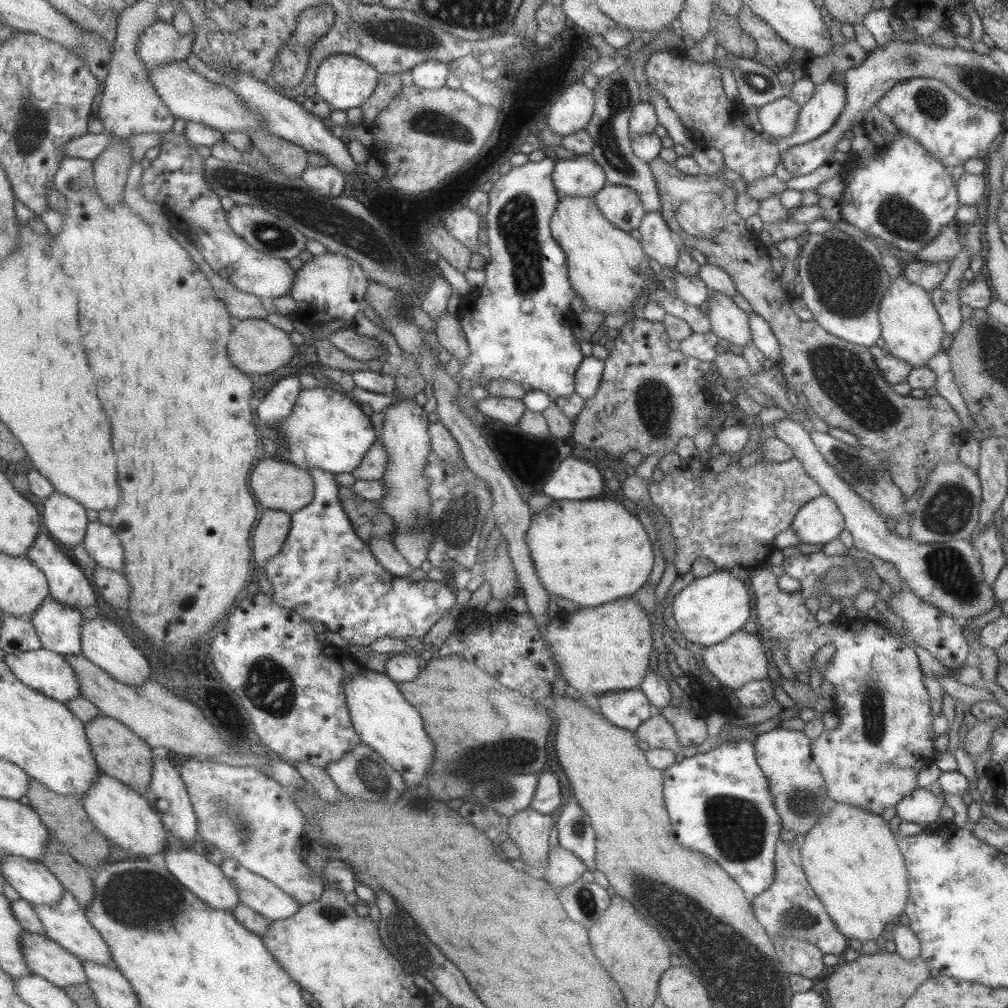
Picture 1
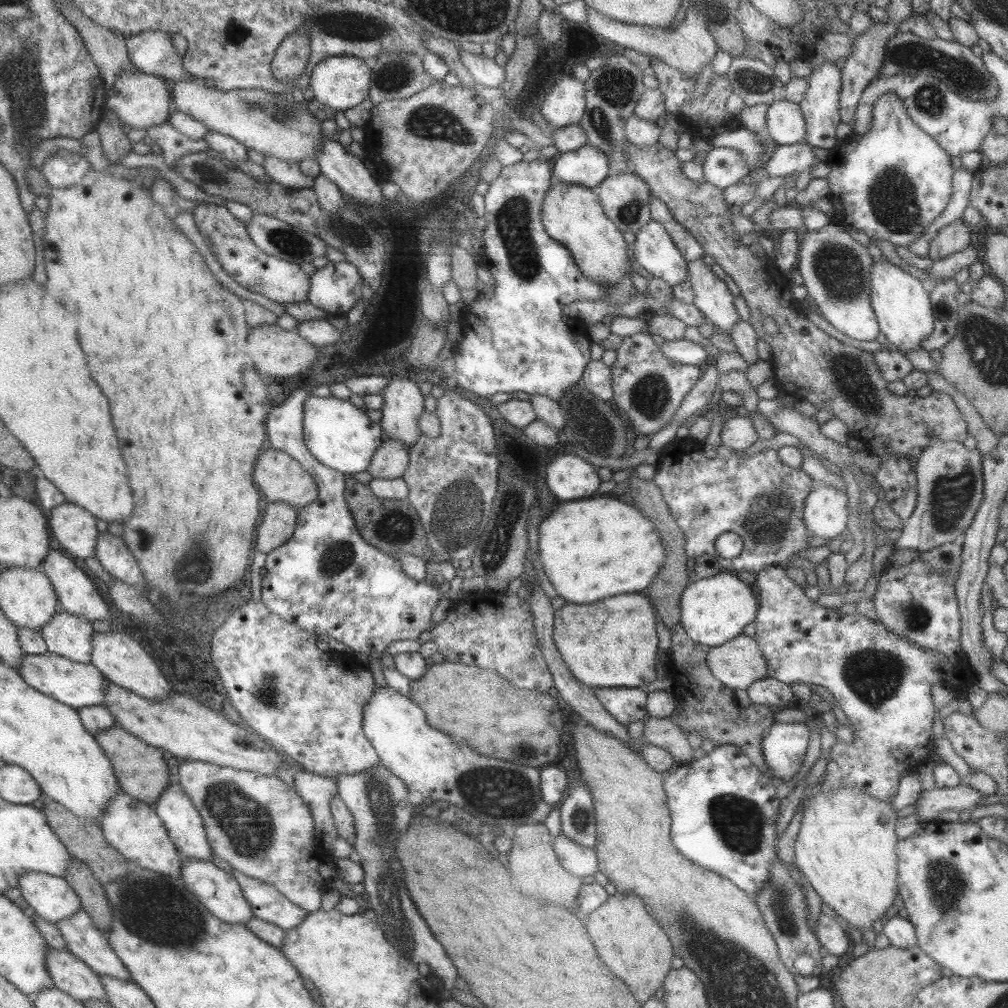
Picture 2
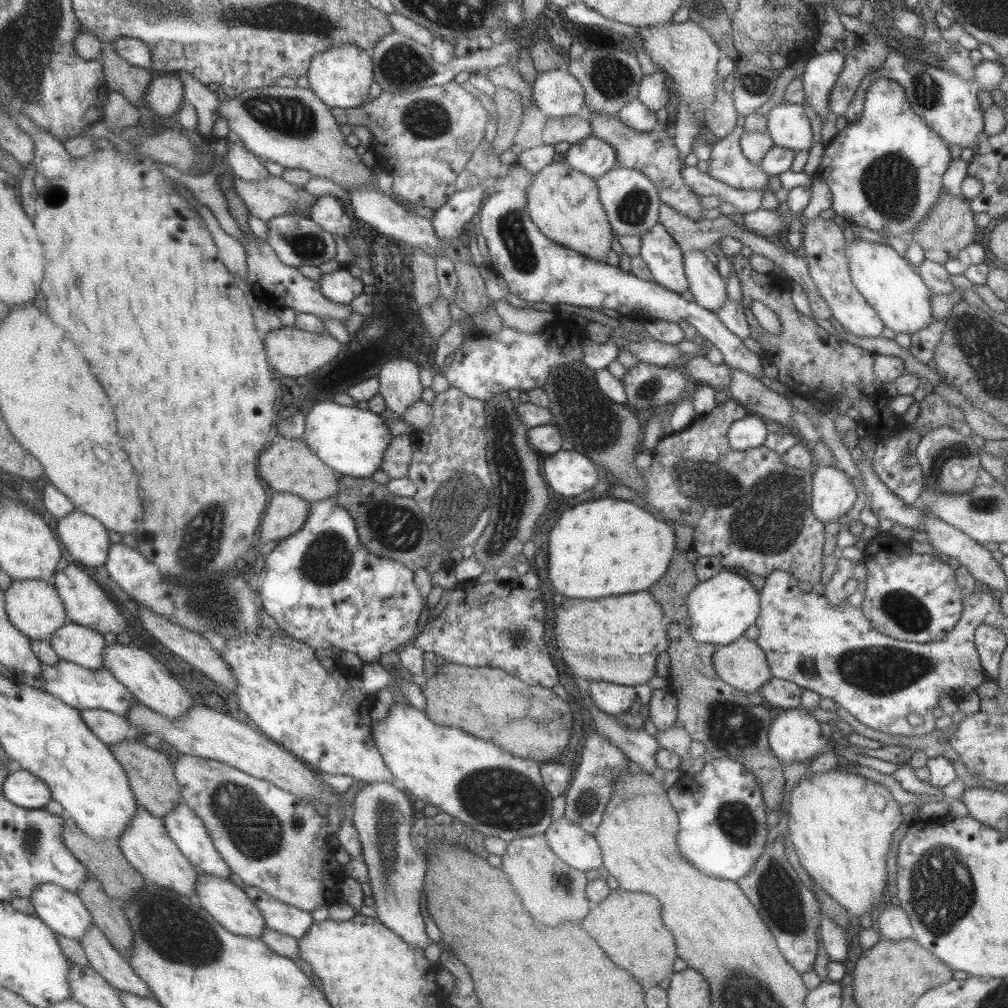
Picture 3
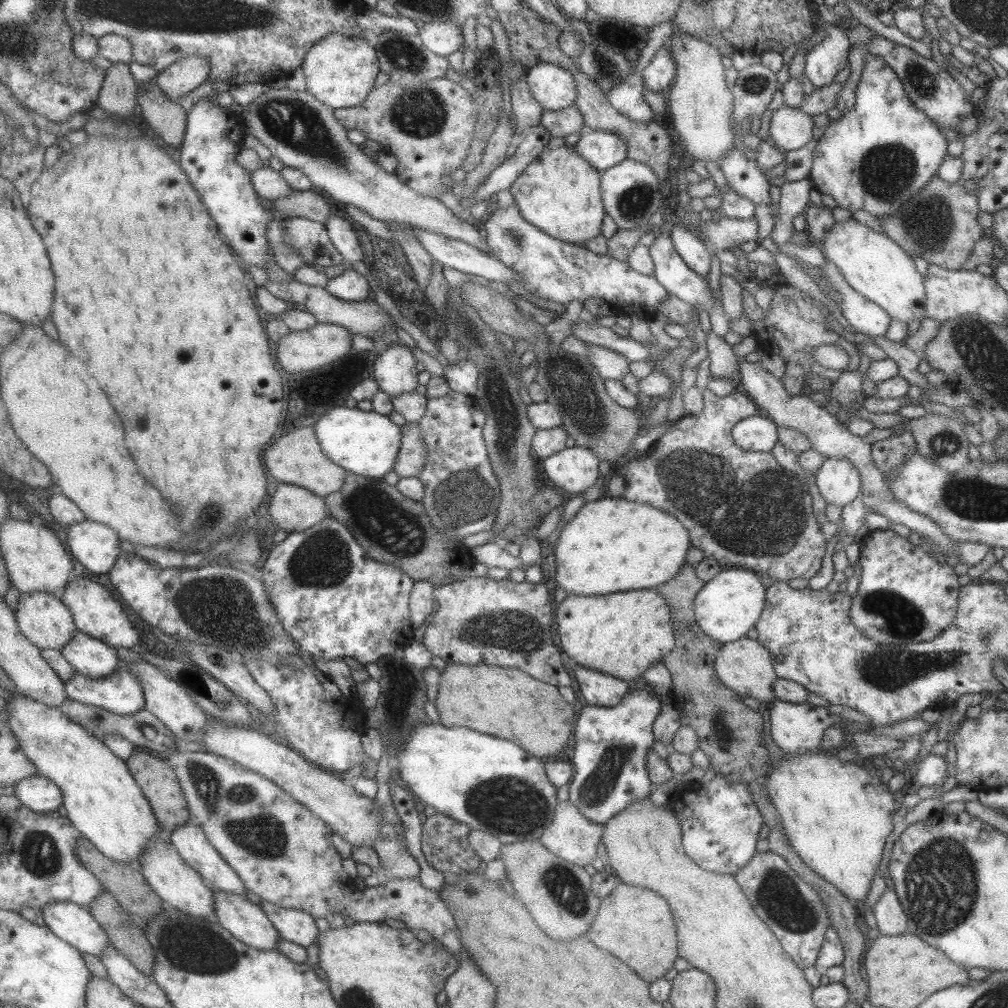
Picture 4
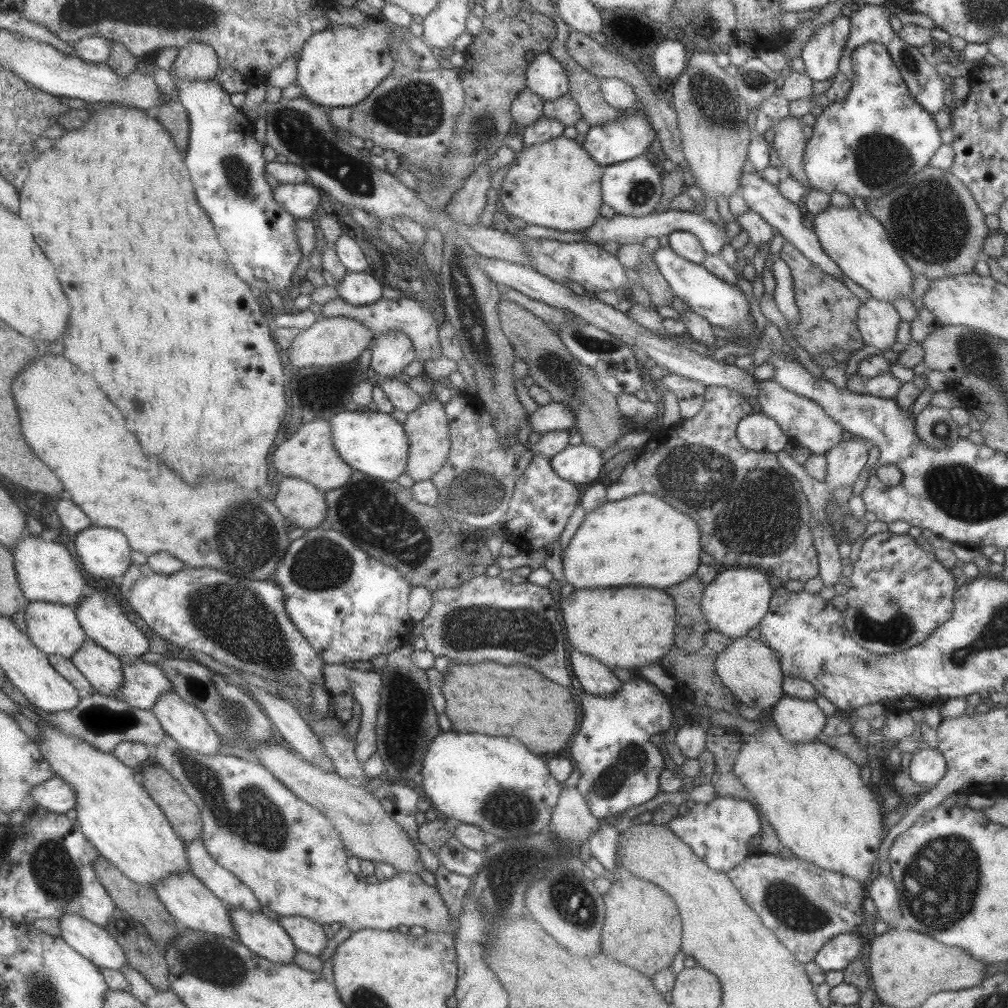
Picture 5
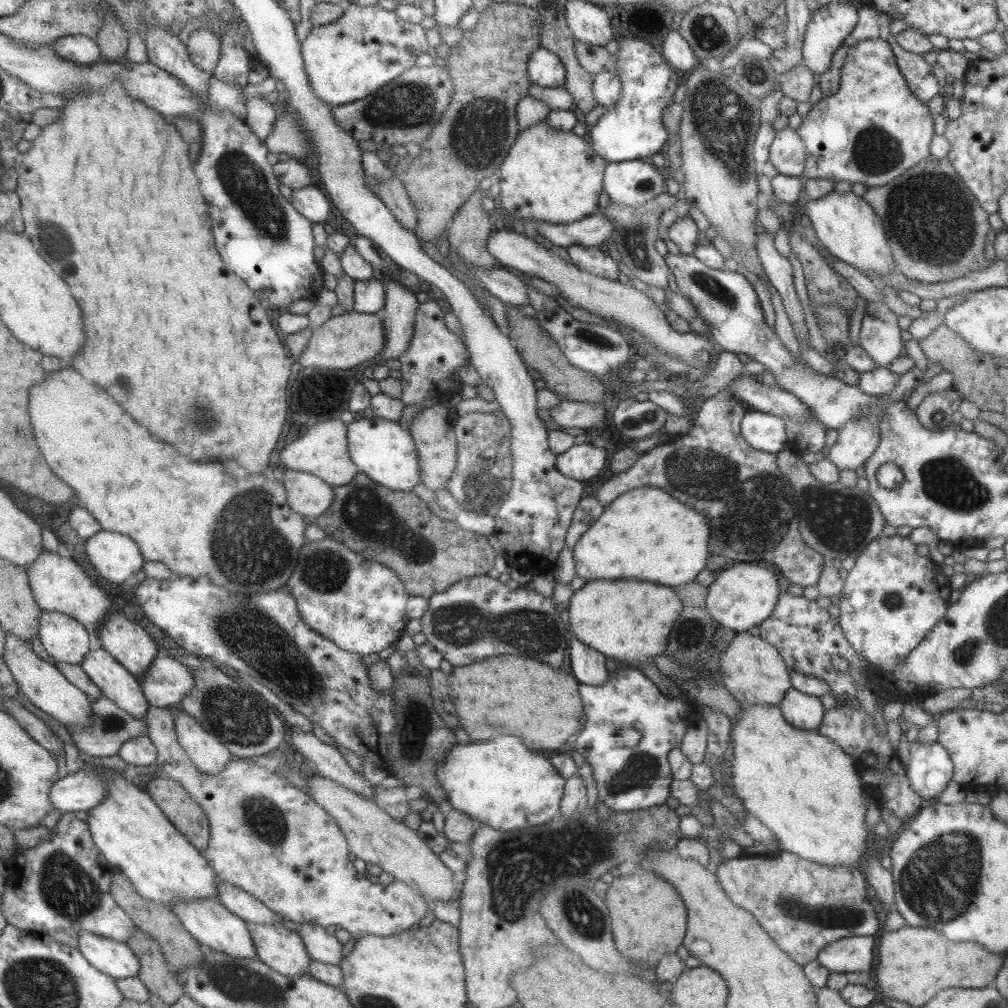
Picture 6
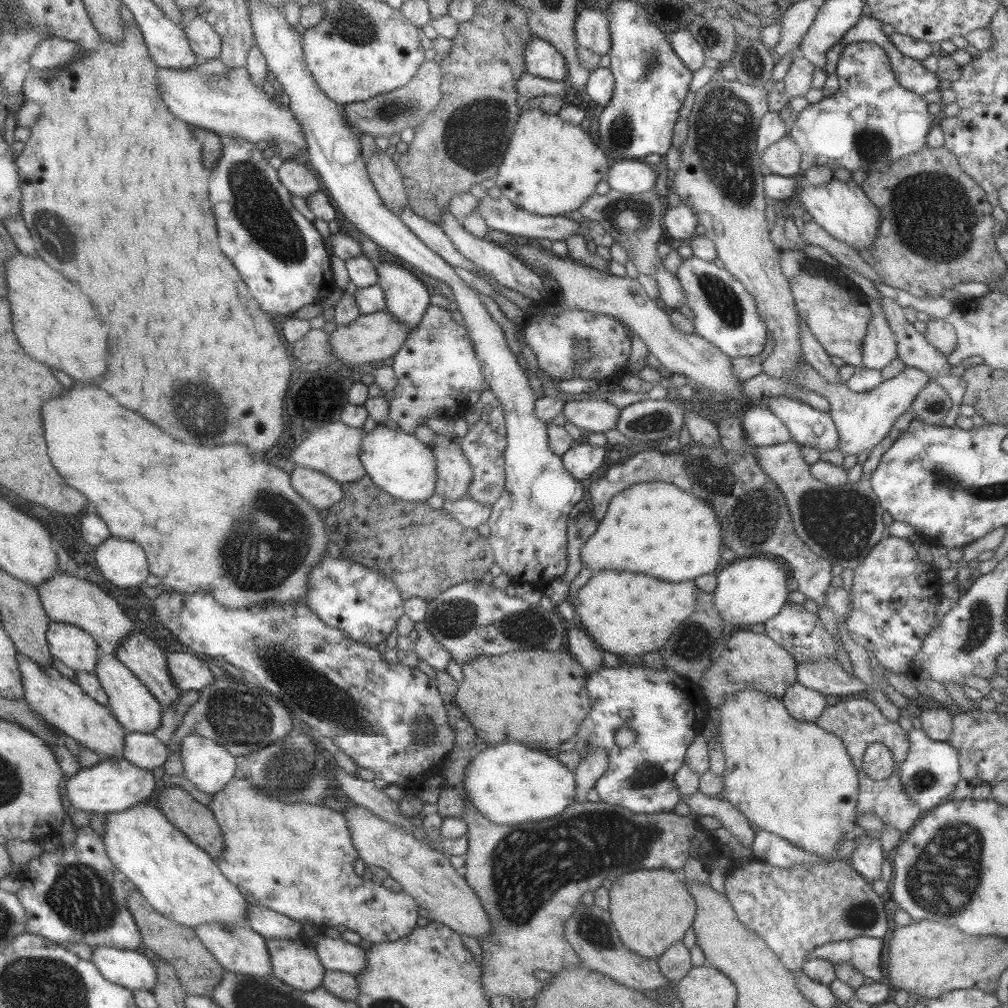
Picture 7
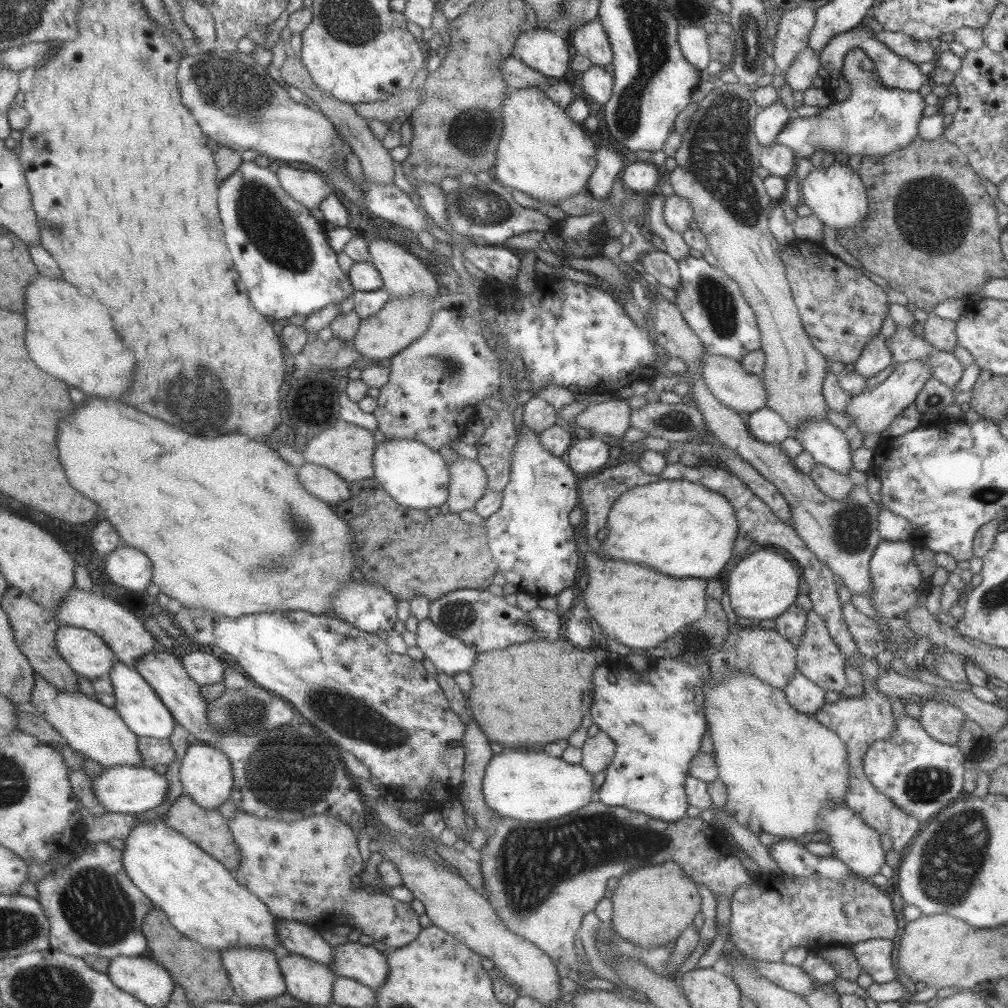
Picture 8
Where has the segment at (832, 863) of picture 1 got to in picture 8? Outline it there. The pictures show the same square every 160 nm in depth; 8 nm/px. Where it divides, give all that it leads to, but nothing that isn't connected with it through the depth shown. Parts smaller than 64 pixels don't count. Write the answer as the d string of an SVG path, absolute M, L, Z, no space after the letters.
M729 675L707 687L704 717L713 742L717 779L726 786L725 812L742 827L779 839L801 838L818 830L820 810L828 804L844 804L848 789L848 756L843 742L813 715L791 708L784 692L759 681L753 675Z

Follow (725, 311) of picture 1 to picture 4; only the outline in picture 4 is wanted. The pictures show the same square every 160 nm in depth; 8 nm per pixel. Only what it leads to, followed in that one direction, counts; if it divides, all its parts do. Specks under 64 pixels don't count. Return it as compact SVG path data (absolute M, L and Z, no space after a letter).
M683 225L669 227L668 233L671 237L675 252L683 260L683 263L697 277L706 278L711 265L708 248L691 231L685 229Z

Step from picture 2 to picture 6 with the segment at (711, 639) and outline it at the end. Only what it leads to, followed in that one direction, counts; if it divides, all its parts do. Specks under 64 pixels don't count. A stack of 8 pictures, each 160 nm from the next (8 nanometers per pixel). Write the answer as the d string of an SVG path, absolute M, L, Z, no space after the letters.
M739 562L729 570L719 572L708 586L705 608L711 619L736 634L750 630L752 626L761 625L773 612L779 592L776 570L766 564L745 564Z

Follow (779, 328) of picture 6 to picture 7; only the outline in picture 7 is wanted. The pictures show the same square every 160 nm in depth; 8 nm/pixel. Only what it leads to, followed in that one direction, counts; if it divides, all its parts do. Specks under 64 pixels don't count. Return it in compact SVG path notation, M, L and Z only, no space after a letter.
M809 363L797 367L792 376L796 384L820 394L829 402L828 414L838 434L836 448L843 455L853 454L853 456L861 454L864 450L871 450L879 444L891 430L895 419L910 409L919 390L929 382L926 372L913 367L906 367L893 378L882 380L875 388L861 393L850 391L843 383L827 382Z

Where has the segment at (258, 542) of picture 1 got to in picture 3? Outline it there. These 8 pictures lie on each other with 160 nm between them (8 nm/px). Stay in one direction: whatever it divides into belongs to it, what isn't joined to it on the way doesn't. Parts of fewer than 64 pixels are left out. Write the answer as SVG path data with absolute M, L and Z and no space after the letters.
M275 492L269 500L269 506L262 517L259 528L260 544L279 541L298 531L307 516L307 502L288 492Z

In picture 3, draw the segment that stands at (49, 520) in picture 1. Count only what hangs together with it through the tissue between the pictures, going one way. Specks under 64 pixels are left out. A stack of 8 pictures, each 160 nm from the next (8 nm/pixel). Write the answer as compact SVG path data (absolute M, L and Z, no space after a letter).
M73 509L57 519L55 532L67 554L85 568L104 564L111 543L106 528L91 515Z

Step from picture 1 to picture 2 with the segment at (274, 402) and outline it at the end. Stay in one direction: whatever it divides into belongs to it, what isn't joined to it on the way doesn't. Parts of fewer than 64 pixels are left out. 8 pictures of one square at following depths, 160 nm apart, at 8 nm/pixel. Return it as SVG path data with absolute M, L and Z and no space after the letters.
M295 388L283 402L270 408L266 416L266 447L284 452L303 468L314 480L317 498L307 506L296 509L291 538L266 555L266 573L260 581L260 601L269 612L289 624L299 626L311 636L327 635L357 655L367 656L371 650L383 653L395 640L417 640L430 626L431 613L441 594L425 581L417 582L405 576L394 557L377 550L361 538L344 499L345 475L317 461L303 442L302 407L306 396L303 390Z

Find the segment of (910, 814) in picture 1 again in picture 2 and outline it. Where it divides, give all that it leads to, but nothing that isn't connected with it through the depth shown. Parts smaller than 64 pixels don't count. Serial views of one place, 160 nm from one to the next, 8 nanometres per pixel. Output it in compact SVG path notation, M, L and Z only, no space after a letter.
M967 781L953 787L933 787L930 790L920 790L914 813L919 821L933 821L942 810L969 809L978 805L986 794L977 793Z

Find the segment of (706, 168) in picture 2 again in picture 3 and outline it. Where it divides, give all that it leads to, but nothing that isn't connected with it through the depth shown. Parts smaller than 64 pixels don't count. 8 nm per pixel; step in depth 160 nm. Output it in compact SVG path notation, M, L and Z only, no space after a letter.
M737 113L737 124L725 138L719 139L711 147L711 156L708 160L707 175L719 180L733 189L761 190L767 185L768 176L759 166L749 162L739 149L739 138L743 133L744 116Z

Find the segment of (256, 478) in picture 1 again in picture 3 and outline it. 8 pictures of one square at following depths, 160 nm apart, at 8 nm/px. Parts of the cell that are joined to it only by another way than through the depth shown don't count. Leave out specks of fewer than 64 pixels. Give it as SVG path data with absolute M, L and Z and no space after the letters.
M274 438L271 444L258 457L258 476L265 486L275 492L288 492L307 502L315 502L337 494L340 474L323 464L304 443L304 440Z

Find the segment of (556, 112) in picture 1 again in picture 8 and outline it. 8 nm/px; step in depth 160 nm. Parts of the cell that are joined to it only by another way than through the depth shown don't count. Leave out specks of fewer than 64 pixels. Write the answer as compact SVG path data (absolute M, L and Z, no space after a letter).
M547 28L521 32L515 41L512 56L551 80L562 79L571 58L565 35Z

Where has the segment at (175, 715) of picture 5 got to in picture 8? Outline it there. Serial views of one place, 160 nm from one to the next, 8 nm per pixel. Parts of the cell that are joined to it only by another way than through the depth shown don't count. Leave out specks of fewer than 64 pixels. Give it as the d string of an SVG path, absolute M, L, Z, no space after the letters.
M196 741L191 742L181 759L178 777L184 790L183 794L191 797L195 804L208 809L215 809L229 799L233 786L232 768L225 754L217 748Z

